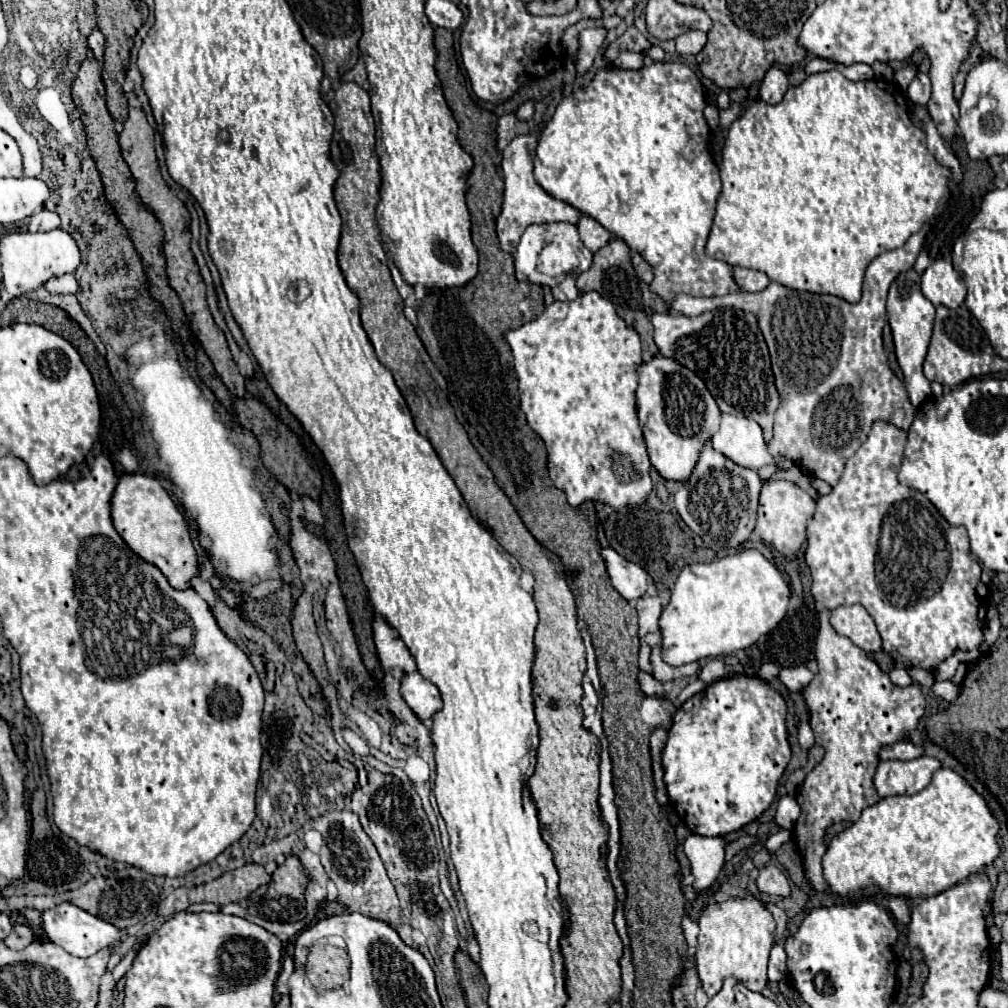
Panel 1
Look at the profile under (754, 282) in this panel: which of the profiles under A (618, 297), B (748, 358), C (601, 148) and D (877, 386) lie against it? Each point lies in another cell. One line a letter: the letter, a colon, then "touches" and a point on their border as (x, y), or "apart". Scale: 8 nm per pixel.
A: apart
B: apart
C: touches (735, 280)
D: touches (755, 291)

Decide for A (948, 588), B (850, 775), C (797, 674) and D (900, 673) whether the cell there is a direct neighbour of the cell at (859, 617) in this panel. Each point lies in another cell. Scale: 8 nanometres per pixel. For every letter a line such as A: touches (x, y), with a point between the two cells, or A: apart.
A: touches (868, 614)
B: touches (844, 635)
C: apart
D: apart

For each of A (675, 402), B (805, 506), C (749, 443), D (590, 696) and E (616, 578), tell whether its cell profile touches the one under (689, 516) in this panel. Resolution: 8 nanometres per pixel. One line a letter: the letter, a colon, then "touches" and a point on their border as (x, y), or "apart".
A: touches (696, 463)
B: touches (757, 504)
C: touches (730, 458)
D: apart
E: apart

